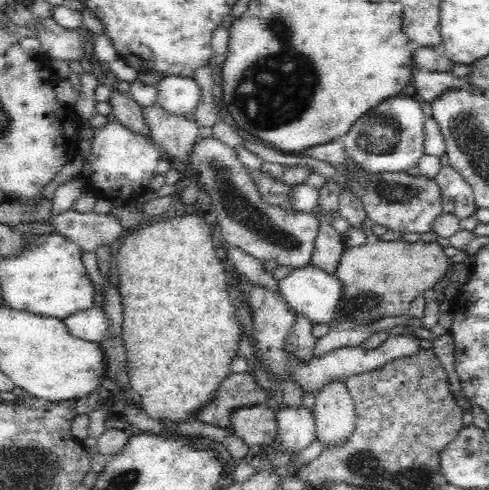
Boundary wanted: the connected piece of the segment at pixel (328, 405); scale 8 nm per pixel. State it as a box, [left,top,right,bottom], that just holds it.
[313,381,355,448]

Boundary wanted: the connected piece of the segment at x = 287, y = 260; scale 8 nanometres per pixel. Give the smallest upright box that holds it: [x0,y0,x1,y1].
[176,136,318,268]

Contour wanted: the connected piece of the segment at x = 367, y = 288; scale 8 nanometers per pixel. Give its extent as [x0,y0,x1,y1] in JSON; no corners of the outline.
[335,238,452,329]

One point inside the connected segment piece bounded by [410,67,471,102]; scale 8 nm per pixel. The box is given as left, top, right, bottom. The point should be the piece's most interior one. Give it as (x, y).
(429, 85)

